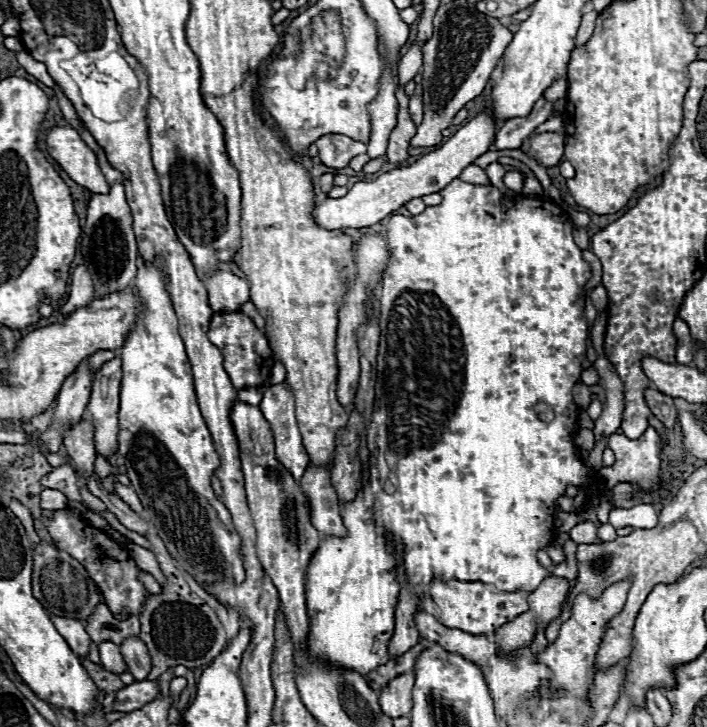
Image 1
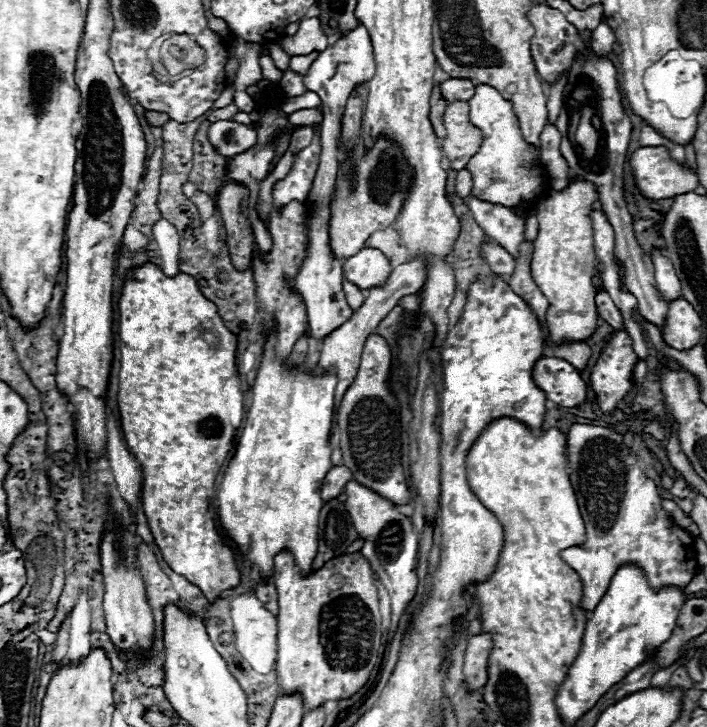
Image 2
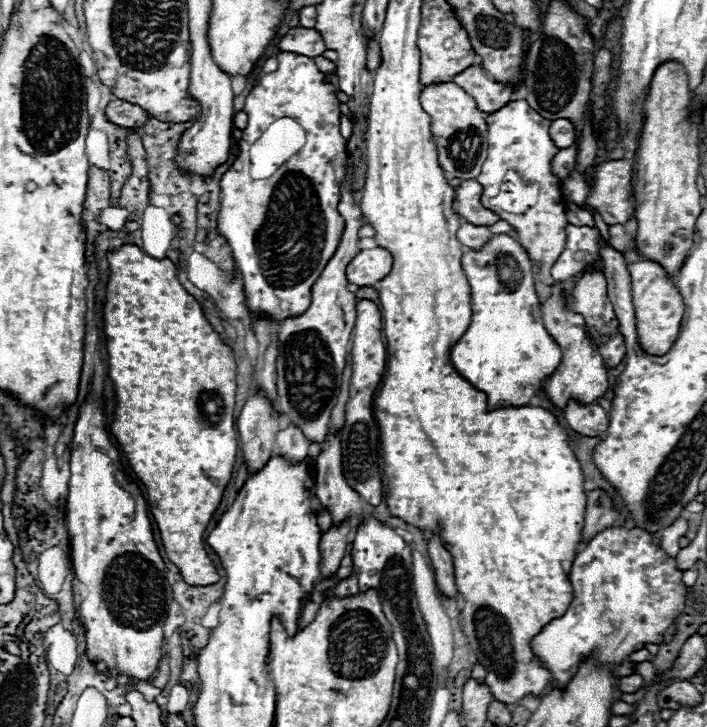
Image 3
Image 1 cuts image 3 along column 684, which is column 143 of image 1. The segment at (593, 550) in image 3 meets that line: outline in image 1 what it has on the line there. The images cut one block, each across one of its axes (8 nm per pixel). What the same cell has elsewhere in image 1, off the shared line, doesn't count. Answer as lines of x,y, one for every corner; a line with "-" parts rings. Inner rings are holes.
56,510
54,516
48,522
48,532
56,544
56,548
68,552
72,558
76,558
90,574
90,578
102,588
104,600
110,606
114,614
122,616
132,616
142,610
142,600
144,600
144,586
138,580
140,568
134,564
130,554
120,548
116,542
108,538
102,530
96,530
92,526
86,526
80,518
72,516
70,510

